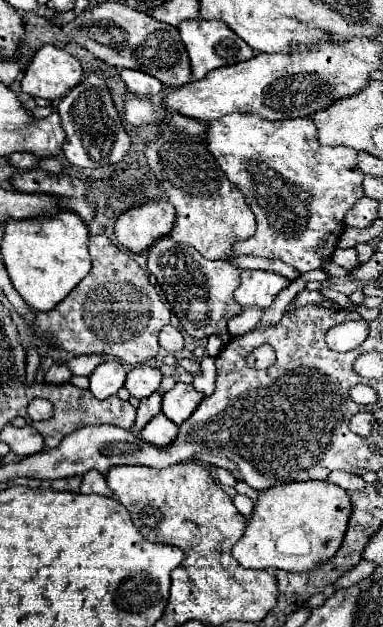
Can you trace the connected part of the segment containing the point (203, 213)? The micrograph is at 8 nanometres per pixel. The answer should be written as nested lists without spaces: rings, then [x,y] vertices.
[[[171,111],[163,123],[159,123],[155,139],[145,143],[145,157],[149,169],[159,179],[167,199],[177,211],[171,237],[177,243],[195,247],[205,259],[229,259],[233,255],[231,245],[255,233],[255,215],[241,189],[231,185],[215,157],[209,153],[205,141],[207,127],[209,123],[201,119]]]

